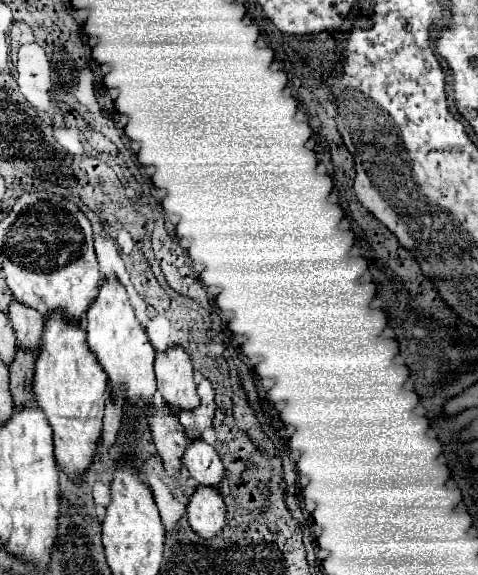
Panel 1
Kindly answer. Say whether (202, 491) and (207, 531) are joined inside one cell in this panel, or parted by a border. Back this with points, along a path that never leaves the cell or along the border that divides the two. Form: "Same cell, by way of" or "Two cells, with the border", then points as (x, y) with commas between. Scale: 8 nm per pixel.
Same cell, by way of (205, 511)

